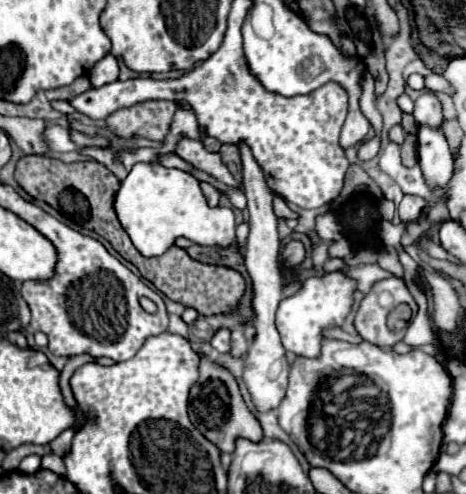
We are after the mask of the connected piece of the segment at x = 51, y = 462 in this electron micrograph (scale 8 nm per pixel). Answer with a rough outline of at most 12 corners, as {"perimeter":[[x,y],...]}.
{"perimeter":[[55,454],[43,456],[41,466],[65,476],[63,460]]}

